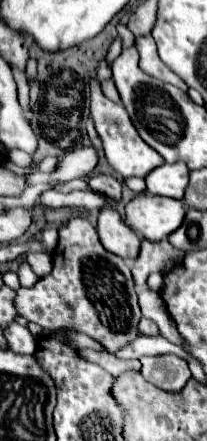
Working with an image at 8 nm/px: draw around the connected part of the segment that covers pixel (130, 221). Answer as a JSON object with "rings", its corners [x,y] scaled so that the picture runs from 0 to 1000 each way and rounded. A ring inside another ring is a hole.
{"rings":[[[725,438],[657,442],[609,465],[609,510],[705,546],[783,546],[879,510],[899,474],[879,456]]]}

